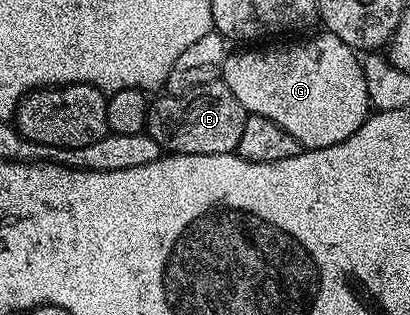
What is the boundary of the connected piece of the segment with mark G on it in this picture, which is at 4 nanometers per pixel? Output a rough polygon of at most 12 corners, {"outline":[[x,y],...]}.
{"outline":[[322,35],[232,51],[246,112],[307,150],[345,142],[371,104],[356,49]]}

